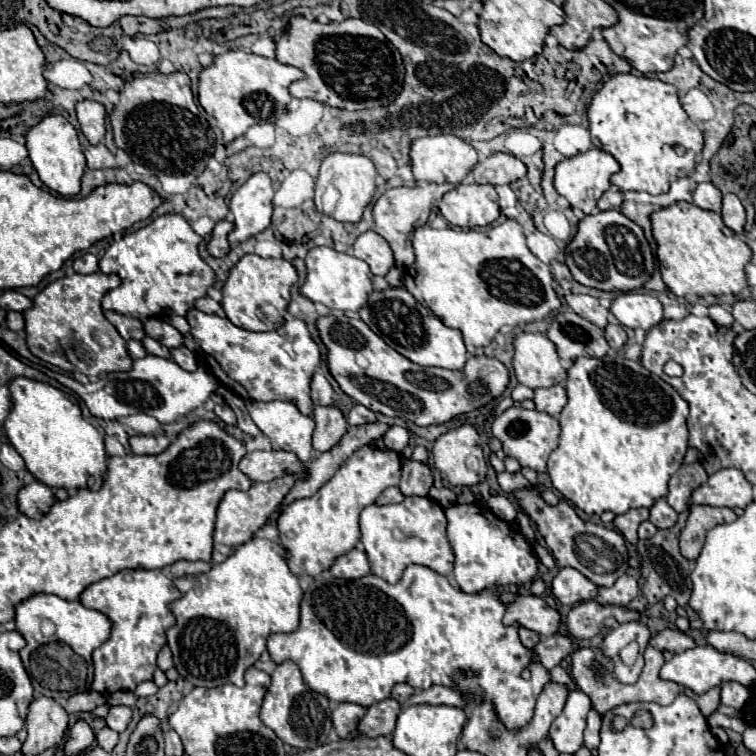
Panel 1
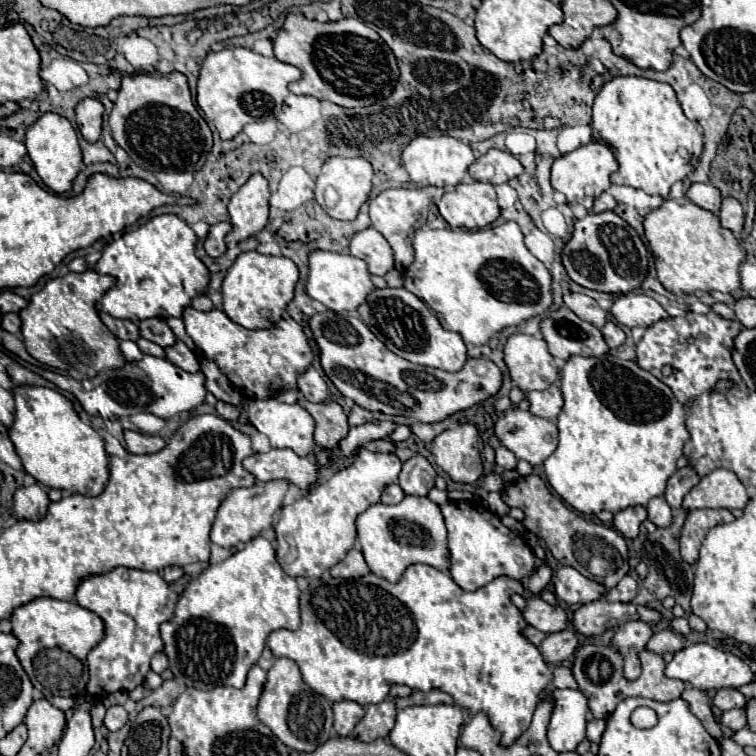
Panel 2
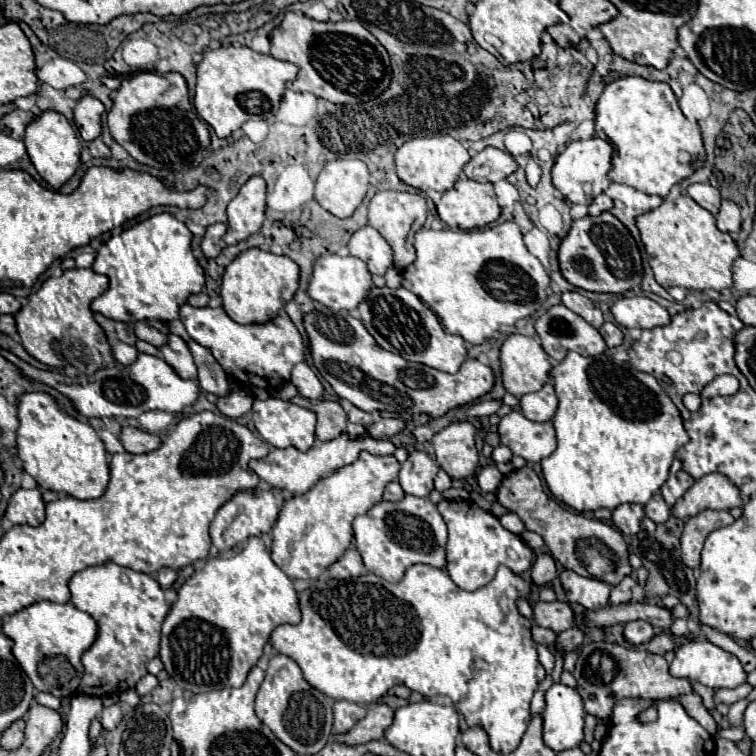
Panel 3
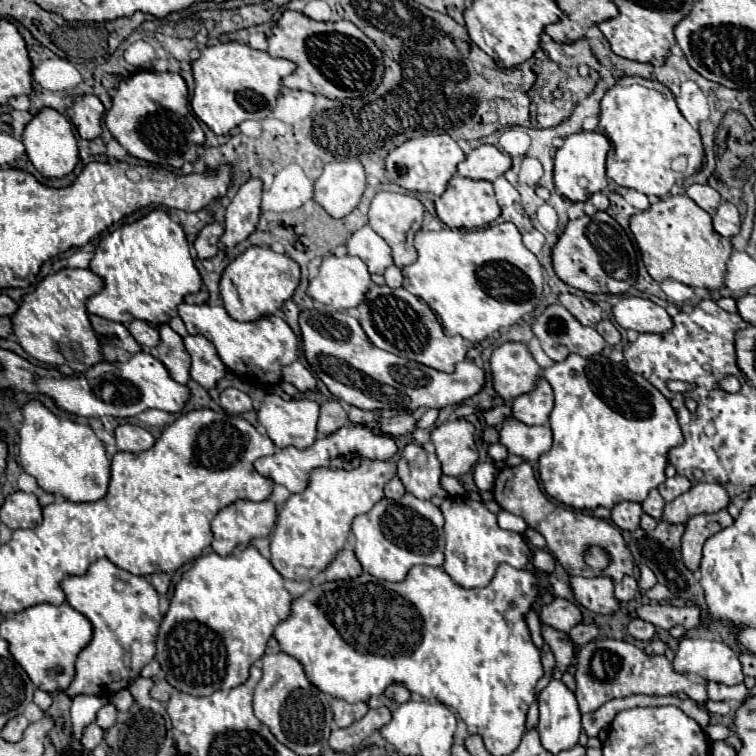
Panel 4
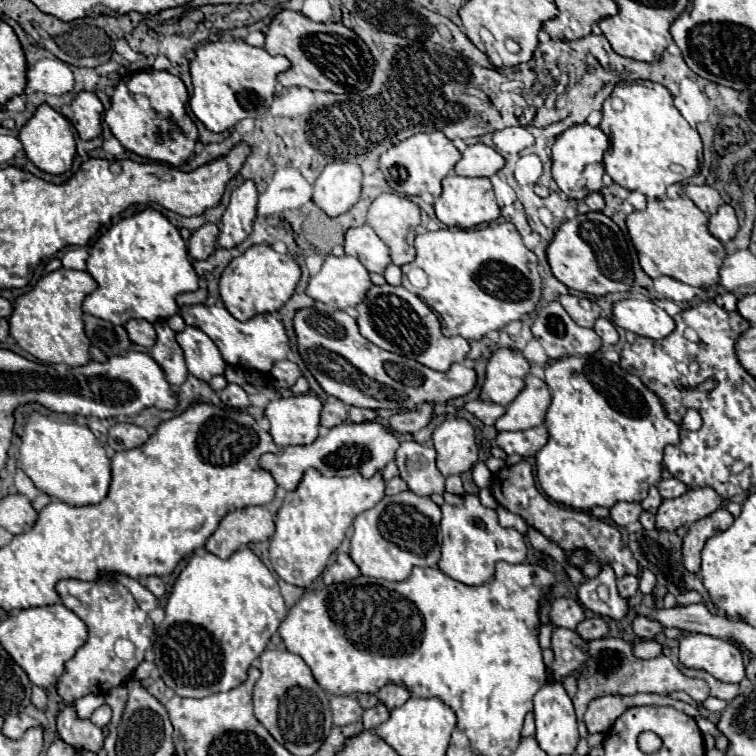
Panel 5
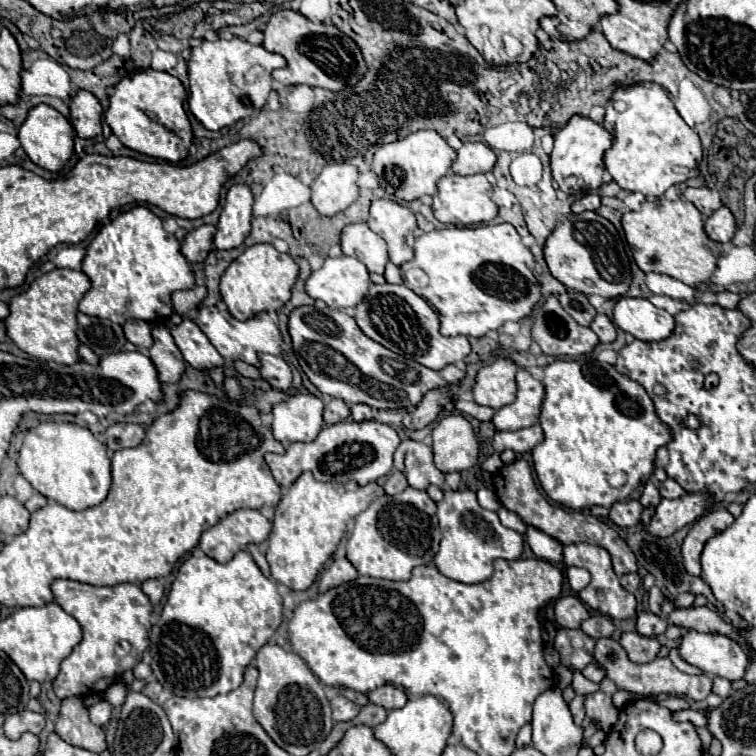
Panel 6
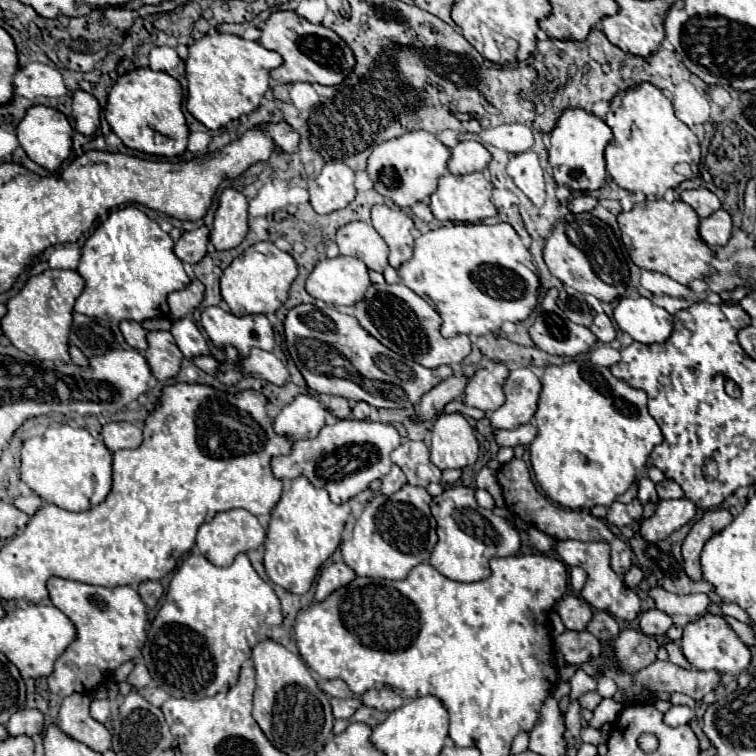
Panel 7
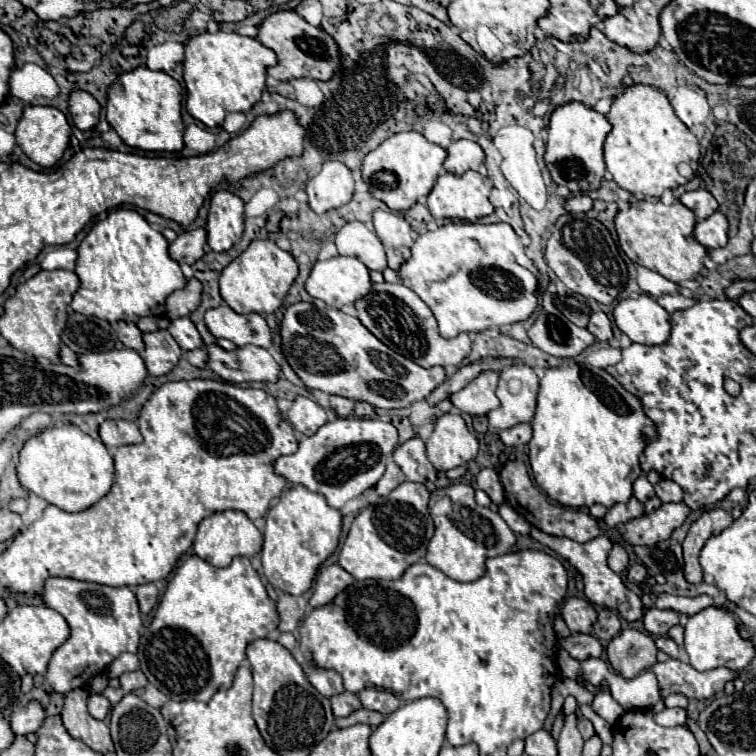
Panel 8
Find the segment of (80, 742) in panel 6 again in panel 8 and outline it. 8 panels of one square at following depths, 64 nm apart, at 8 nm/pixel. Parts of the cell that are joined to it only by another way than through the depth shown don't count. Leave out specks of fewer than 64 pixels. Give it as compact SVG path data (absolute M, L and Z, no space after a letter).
M78 688L72 690L66 700L64 700L64 708L62 708L62 724L68 730L68 734L76 740L82 740L86 746L90 746L92 750L106 754L114 750L108 726L96 718L92 718L88 714L88 692Z

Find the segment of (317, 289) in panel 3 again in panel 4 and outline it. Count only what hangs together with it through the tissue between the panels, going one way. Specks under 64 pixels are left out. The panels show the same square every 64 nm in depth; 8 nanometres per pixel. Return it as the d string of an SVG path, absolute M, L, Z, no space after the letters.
M330 254L330 256L322 258L318 276L308 286L308 296L312 300L317 300L322 304L326 304L326 306L330 306L330 310L334 310L334 312L347 314L348 308L354 308L358 304L362 304L362 300L366 298L366 292L368 292L370 286L372 286L370 272L366 270L366 264L360 258L354 258L354 256L338 258L334 254Z

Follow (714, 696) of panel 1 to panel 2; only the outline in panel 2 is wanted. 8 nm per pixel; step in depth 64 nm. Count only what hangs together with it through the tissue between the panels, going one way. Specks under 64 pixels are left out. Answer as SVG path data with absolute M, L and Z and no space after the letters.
M688 686L682 692L682 698L690 704L690 710L702 720L702 724L710 732L710 736L714 736L720 742L724 738L724 734L722 734L720 724L716 722L716 718L712 714L712 700L710 700L710 696L706 692L702 692L702 690L696 690L696 688Z

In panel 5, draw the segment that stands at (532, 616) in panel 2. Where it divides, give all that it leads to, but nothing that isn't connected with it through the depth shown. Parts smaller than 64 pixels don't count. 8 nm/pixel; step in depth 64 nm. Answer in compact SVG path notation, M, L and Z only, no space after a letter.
M556 598L550 608L550 622L560 628L574 630L584 620L584 608L578 600L572 598Z

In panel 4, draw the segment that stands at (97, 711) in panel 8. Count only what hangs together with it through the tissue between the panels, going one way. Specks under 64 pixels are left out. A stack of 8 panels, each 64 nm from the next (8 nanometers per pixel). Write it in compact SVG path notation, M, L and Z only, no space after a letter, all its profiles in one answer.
M106 704L106 706L100 708L100 712L96 716L96 724L100 728L108 730L108 728L112 728L116 724L116 716L118 716L118 708L114 704Z

